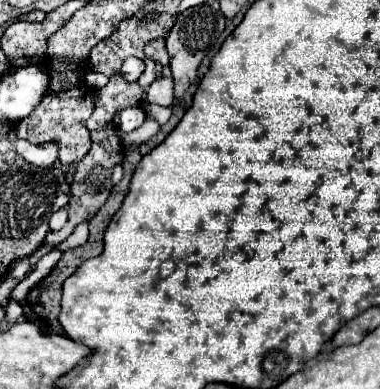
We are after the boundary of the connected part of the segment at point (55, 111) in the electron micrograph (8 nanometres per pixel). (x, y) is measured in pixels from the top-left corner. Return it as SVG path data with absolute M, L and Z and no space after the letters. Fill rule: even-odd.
M85 85L69 89L69 91L61 91L61 93L49 93L41 101L39 109L35 109L29 117L25 117L17 125L17 135L35 145L41 145L47 141L57 141L59 143L59 161L65 165L77 163L91 149L91 143L89 143L91 135L89 135L89 129L85 127L87 119L91 117L91 111L93 111L93 91Z

